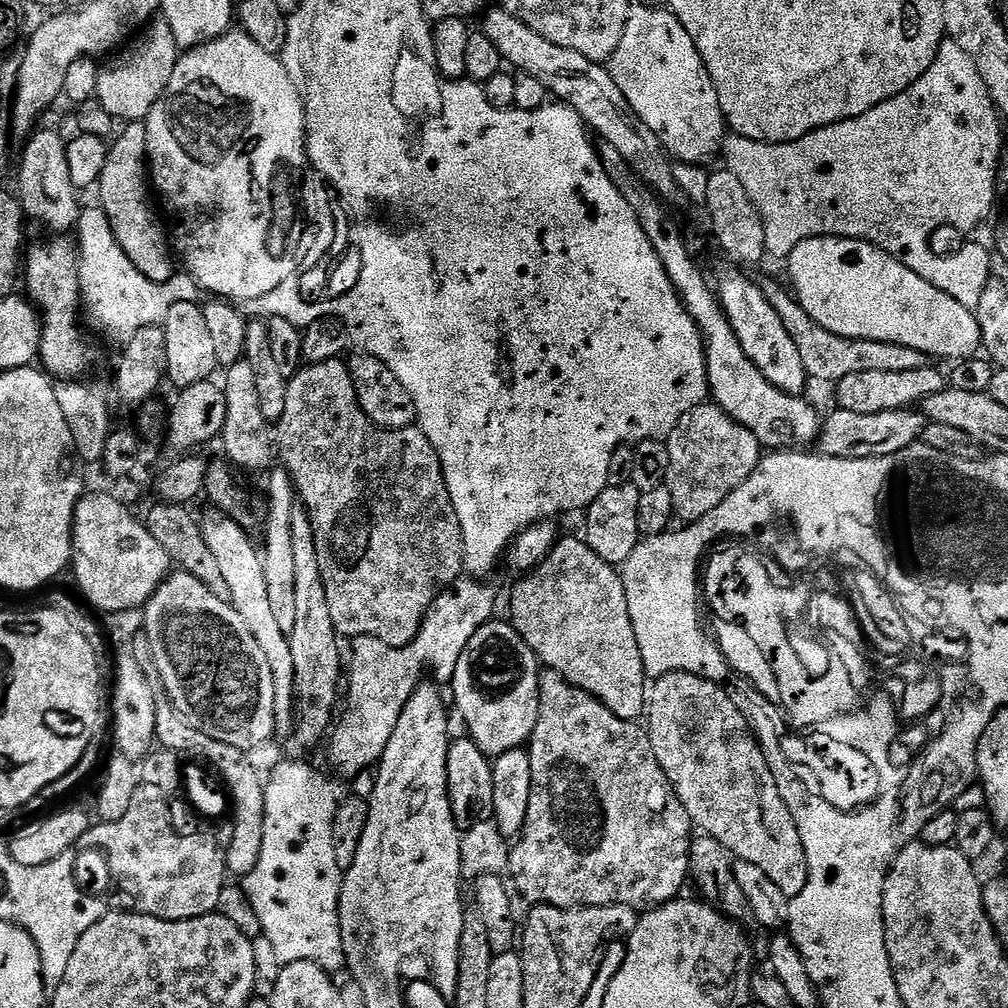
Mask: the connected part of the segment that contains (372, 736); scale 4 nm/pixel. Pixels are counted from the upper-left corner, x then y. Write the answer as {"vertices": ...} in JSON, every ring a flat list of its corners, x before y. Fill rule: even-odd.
{"vertices":[[461,578,451,588,441,592,424,619,424,625,406,646,390,646,382,642,382,638,374,636,357,636,351,641,352,660,350,656,350,668,352,673,346,676,346,692,352,695,352,709,344,721,335,725,328,744,328,760,336,767,336,772,344,780,352,780,355,776,363,774,367,768,375,769,384,757,386,746,390,746,390,738,394,738,394,730,398,726,398,720,402,718,402,712,406,710,406,704,416,692,416,687,425,679,424,671,431,664,441,664,445,670,456,667,460,651,474,638,474,634,493,619,496,608,496,596,490,589,476,578]]}

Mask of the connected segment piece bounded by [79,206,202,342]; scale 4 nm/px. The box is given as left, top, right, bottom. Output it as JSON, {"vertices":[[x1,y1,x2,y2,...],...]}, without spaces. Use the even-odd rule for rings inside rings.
{"vertices":[[85,207,80,214,79,227,83,229,80,279,83,295,87,303,88,300,92,303,90,312,102,331,112,332,114,339,127,342,146,326,163,325,171,316,174,306,201,299,199,296,202,295,202,289,191,275,176,274,161,284,147,277,128,257,103,207,95,207]]}

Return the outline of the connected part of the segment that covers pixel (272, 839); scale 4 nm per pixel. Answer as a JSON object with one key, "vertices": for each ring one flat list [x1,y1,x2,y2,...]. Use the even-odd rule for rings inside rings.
{"vertices":[[284,760,272,773,267,773,264,786,264,801,266,802,266,834,262,836,262,858,258,860,258,866,250,870,250,874,243,877,244,896,248,899,248,904,252,907,252,912,256,915,256,920,260,923,260,928,264,931,264,936,268,939,268,944,272,947,274,955,280,959,281,965,290,962,302,962,303,960,314,960,322,962,329,973,344,972,346,961,344,958,344,947,342,946,342,934,340,933,340,892,344,888,345,869,341,868,338,862,338,854,334,846,334,818,336,811,340,809,341,801,336,800,336,788,315,768,312,764,307,764,304,760]]}

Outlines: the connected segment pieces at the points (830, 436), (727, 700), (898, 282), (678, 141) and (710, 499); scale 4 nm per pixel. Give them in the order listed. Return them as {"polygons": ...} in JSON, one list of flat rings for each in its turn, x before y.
{"polygons":[[[840,408,823,423,818,437,819,451,825,456,843,460,889,456,917,443,923,437,925,429,926,417,923,411,912,408,899,408,893,412,878,414,858,414,854,410]],[[668,672,665,676,659,677,653,684,656,685,653,688,651,685,650,699,646,704,646,727,649,736,652,738,652,745,656,751,658,762,663,766,664,772,670,778,672,785,676,787,678,798,682,802,682,806,686,806,693,825,701,833,713,836,715,840,722,842,722,846,726,846,736,860,746,860,761,867,770,879,781,887,784,894,790,898,797,896,808,881,808,859,806,858,800,827,796,825,797,817,788,809,788,804,784,801,783,794,780,793,780,784,776,781,775,774,772,773,771,767,773,765,770,763,765,745,763,743,760,745,756,741,756,736,752,733,753,725,748,717,745,716,743,710,740,709,739,704,736,703,733,693,725,685,715,684,714,681,707,680,705,676,695,676,689,672]],[[815,236,799,244,787,260,796,299,820,326,826,326,826,330,842,338,894,342,923,352,925,357,945,356,953,362,965,361,981,351,982,325,973,309,938,290,938,286,926,282,926,278,869,240,851,240,849,236]],[[656,8,653,12,644,12,638,19,629,27,623,41,618,46,616,55,614,57,614,72,617,77,622,81,627,93,632,97,633,104,639,108,642,118,646,118,646,122,659,136,667,143,668,151,672,153,677,161,685,160,688,164,696,164,699,160,708,160,716,151,723,149,726,144,726,117,724,114,724,101,720,98,720,91,716,88,716,82,712,79,712,71,708,68,707,62,704,60,704,55,701,54,700,48,696,45,696,37,692,35,689,28,680,20,675,11,668,10,663,12,662,9]],[[705,402,698,408,693,408,690,415,687,417,686,425,688,424,688,433,684,436,684,460,688,465,680,472,680,488,684,492,676,492,674,496,674,512,677,517,681,516,684,522,695,522,701,520,706,514,710,514,710,510,714,510,722,503,727,496,734,490,738,490,738,486,742,486,749,478,750,474,754,474,754,470,759,468,760,461,762,459,762,445,760,439,756,437,755,433,746,426,740,424,738,421,731,416,731,414,726,413,723,409,715,402]]]}

